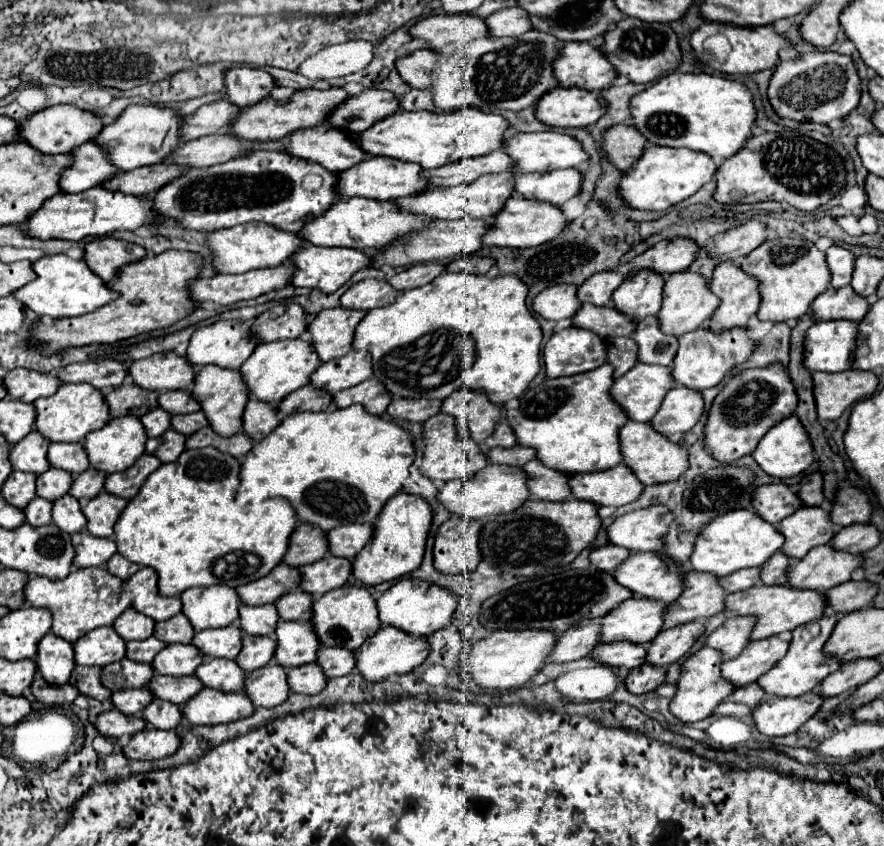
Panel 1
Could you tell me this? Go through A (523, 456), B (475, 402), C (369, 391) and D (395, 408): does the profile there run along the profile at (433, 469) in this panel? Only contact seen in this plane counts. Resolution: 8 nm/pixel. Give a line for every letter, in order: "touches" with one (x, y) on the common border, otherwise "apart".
A: touches (486, 456)
B: touches (452, 420)
C: apart
D: touches (430, 417)

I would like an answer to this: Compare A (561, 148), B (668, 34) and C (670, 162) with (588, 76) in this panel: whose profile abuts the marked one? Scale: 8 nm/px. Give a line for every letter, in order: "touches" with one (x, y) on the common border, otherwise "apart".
A: apart
B: touches (608, 59)
C: apart

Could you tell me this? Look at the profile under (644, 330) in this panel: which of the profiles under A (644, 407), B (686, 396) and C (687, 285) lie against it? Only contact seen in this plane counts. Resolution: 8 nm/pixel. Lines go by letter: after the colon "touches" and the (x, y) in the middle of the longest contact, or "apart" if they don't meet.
A: touches (653, 364)
B: apart
C: touches (663, 331)

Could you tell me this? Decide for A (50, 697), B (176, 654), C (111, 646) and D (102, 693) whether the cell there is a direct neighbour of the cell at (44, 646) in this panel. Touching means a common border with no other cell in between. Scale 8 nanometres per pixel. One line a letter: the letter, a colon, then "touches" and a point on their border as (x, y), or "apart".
A: touches (50, 683)
B: apart
C: touches (73, 654)
D: touches (71, 673)

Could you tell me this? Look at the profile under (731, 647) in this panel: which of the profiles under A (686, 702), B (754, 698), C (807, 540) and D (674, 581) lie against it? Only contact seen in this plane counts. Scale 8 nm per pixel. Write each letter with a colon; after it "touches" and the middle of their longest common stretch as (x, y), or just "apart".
A: touches (715, 650)
B: apart
C: apart
D: apart

